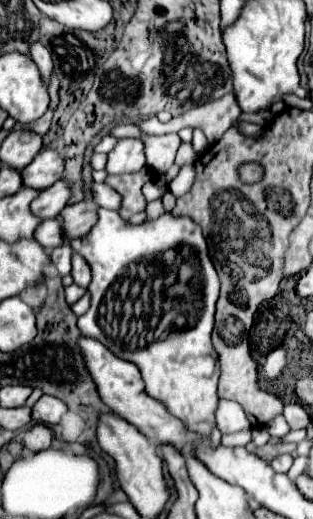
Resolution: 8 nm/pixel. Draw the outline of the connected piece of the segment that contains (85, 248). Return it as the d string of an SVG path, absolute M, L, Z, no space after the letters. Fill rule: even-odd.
M99 207L93 229L83 237L73 239L71 247L87 259L93 273L87 287L91 295L89 311L77 319L81 335L101 341L117 357L135 363L141 371L149 397L163 401L167 411L187 425L187 431L209 439L215 427L215 409L219 401L219 361L211 345L219 277L209 259L207 241L199 225L195 225L189 217L171 217L171 213L163 213L151 223L127 225L117 211ZM165 329L173 331L165 337Z

